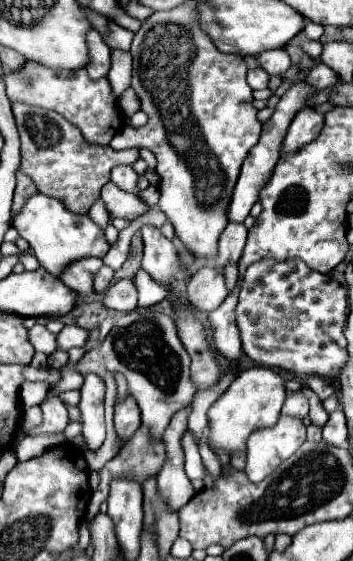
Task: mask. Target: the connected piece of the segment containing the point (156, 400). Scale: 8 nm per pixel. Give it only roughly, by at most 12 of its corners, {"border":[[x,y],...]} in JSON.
{"border":[[135,308],[75,364],[121,372],[151,440],[197,392],[171,318]]}

